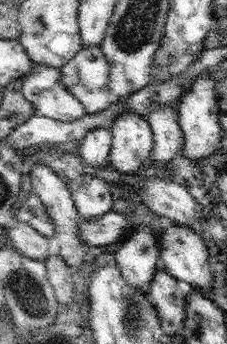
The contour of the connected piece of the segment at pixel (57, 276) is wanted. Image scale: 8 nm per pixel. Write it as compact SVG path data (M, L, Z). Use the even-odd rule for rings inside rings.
M52 254L45 260L47 278L52 285L60 305L70 308L74 304L73 269L68 268L66 260L58 254Z

